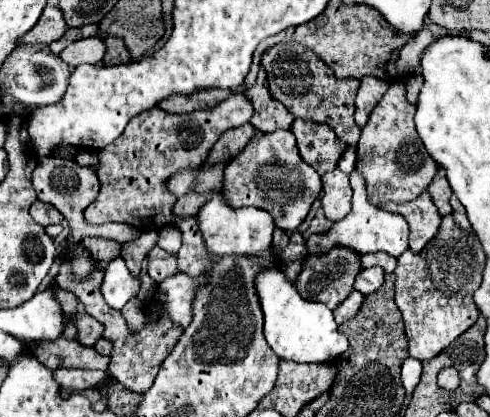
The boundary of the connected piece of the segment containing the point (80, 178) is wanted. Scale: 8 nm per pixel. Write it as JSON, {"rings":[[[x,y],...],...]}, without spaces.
{"rings":[[[43,157],[39,159],[35,171],[33,171],[33,187],[37,191],[37,197],[53,207],[57,207],[63,217],[69,221],[71,227],[70,240],[75,243],[85,237],[101,237],[114,240],[119,244],[134,241],[141,235],[141,231],[131,225],[124,223],[105,223],[100,226],[89,225],[83,219],[83,211],[85,207],[97,197],[99,193],[99,177],[97,171],[93,171],[93,167],[89,165],[79,165],[73,159],[59,159],[59,157]]]}

